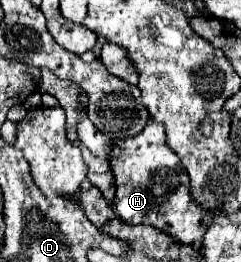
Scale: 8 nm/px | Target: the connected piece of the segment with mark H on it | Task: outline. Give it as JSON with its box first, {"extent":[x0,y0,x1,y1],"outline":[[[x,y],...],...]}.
{"extent":[109,117,209,245],"outline":[[[149,117],[145,131],[137,133],[137,137],[113,141],[109,165],[115,175],[113,211],[125,223],[157,227],[159,231],[177,237],[181,243],[199,245],[203,241],[203,235],[207,231],[205,217],[209,211],[193,201],[189,175],[185,173],[181,159],[167,145],[165,127],[161,123]]]}

